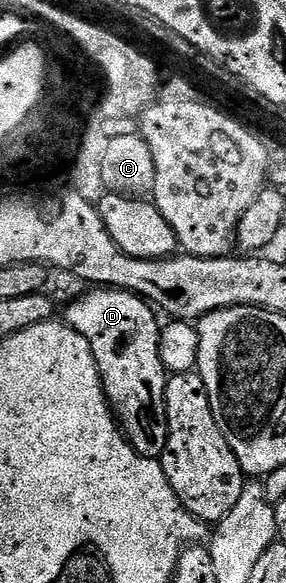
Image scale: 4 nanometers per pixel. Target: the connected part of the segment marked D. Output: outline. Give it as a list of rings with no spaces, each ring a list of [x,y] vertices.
[[[92,288],[89,294],[76,298],[62,315],[63,321],[90,344],[94,352],[94,360],[100,369],[100,378],[104,381],[104,394],[108,397],[108,405],[116,415],[120,429],[128,443],[143,458],[159,459],[168,443],[168,413],[166,412],[166,388],[170,377],[160,359],[160,331],[162,322],[156,319],[157,311],[145,302],[138,294],[129,290],[113,290],[111,288]]]

